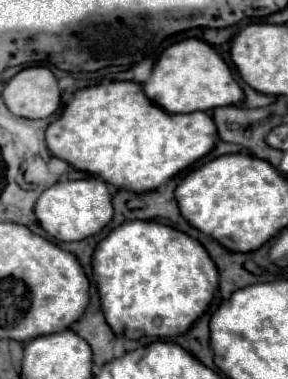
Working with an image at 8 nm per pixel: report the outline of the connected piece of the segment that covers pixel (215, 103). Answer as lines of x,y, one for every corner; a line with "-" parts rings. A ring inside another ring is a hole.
184,39
162,51
150,79
144,83
146,97
168,113
208,111
222,105
238,105
244,99
240,85
234,81
222,57
200,39

